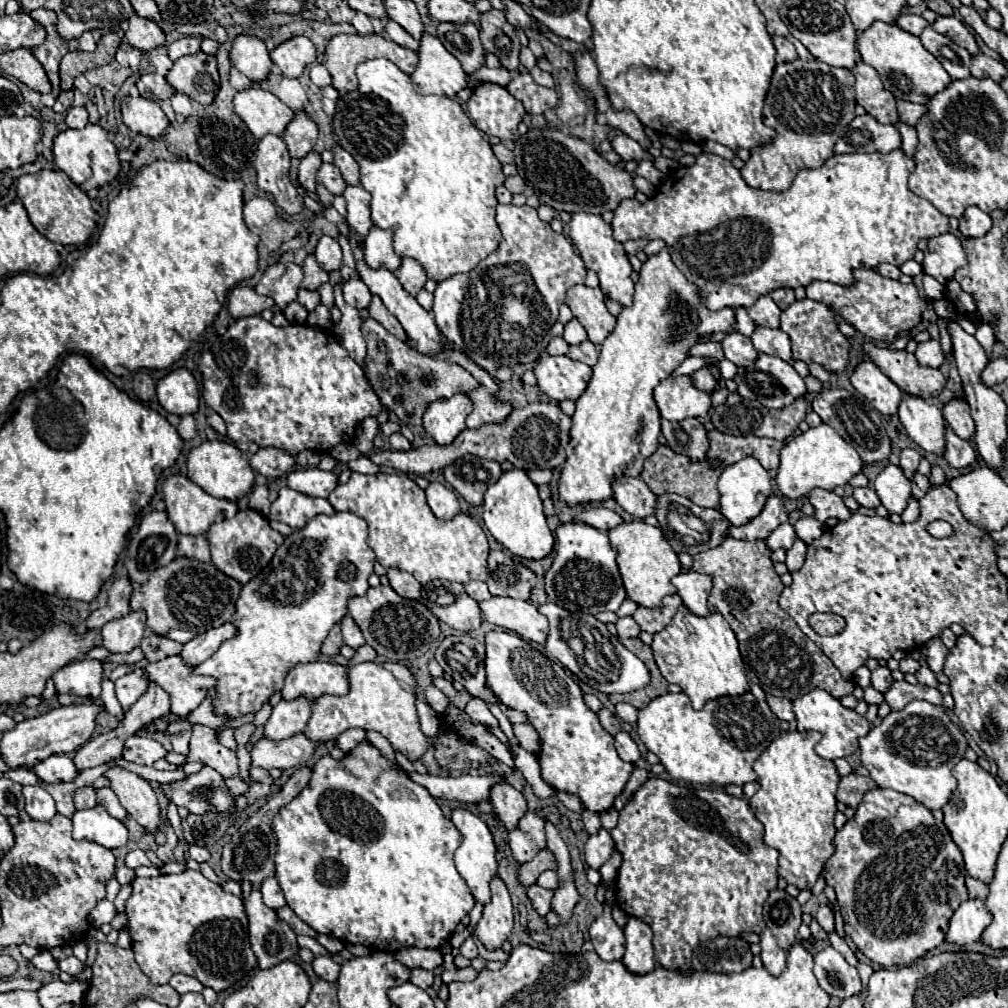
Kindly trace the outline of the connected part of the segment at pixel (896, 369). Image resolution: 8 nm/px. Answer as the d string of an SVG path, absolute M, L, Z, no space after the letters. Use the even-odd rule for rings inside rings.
M862 343L862 351L908 395L934 399L946 385L946 377L940 373L940 369L922 367L914 353L908 353L906 349L896 351L888 347L876 347L874 343Z

